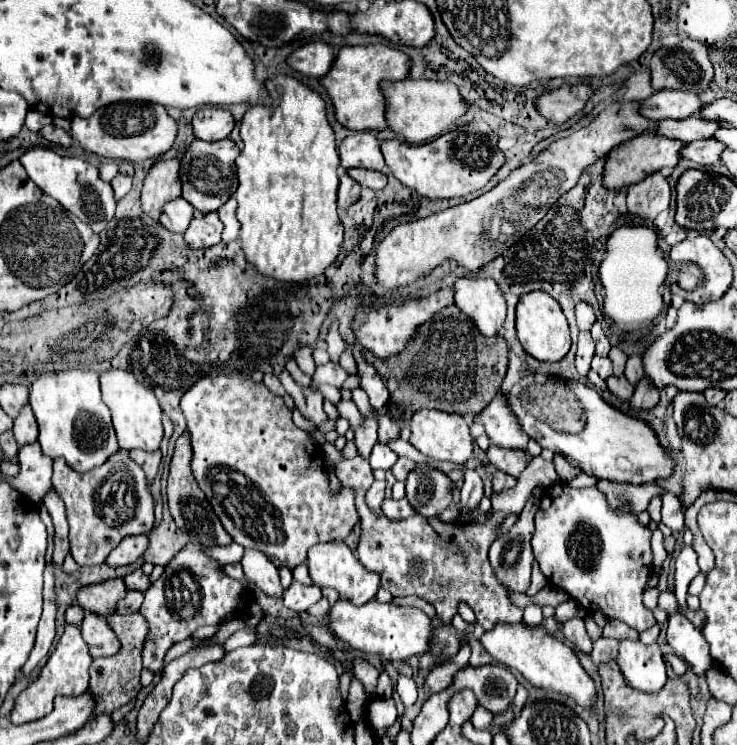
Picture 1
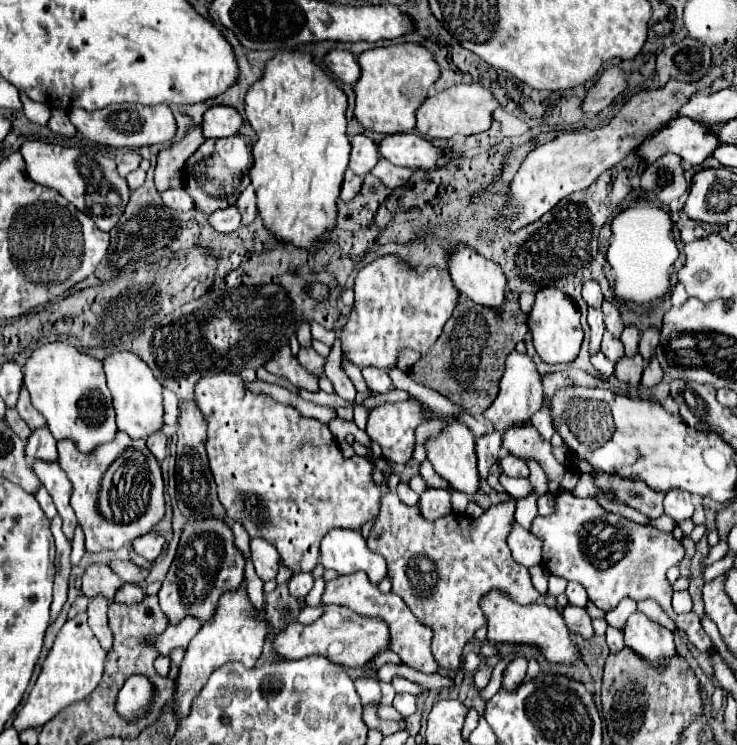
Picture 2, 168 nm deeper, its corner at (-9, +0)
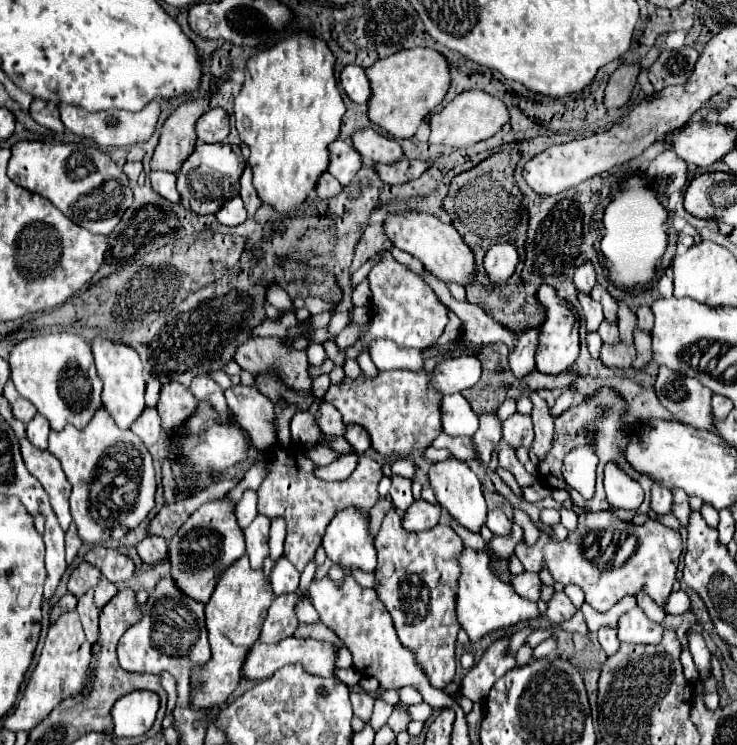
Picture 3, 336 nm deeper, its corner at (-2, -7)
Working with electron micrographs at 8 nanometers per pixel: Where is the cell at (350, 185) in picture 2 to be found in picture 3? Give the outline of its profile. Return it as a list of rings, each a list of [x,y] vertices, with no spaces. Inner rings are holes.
[[[322,174],[322,178],[318,180],[318,188],[316,188],[316,194],[318,198],[334,198],[338,196],[340,192],[344,190],[344,186],[332,176],[332,174]]]

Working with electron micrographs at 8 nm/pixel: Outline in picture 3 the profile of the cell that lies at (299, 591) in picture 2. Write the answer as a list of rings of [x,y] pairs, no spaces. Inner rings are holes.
[[[280,556],[280,560],[272,568],[274,594],[276,596],[292,594],[294,590],[298,590],[298,580],[300,580],[300,572],[284,556]]]

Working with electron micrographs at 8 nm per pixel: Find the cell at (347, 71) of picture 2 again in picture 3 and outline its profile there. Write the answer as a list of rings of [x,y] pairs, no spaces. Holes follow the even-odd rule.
[[[344,66],[340,72],[340,84],[344,88],[344,92],[350,96],[350,100],[358,102],[358,104],[366,104],[370,98],[370,82],[364,74],[364,68],[360,66]]]

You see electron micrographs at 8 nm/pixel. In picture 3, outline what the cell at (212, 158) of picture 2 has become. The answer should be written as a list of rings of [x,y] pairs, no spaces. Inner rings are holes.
[[[198,144],[178,172],[178,192],[190,210],[204,216],[216,214],[224,202],[240,194],[240,176],[246,162],[232,144]]]

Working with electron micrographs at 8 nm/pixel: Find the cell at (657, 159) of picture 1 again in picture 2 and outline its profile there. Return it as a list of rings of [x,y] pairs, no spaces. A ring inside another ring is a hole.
[[[677,117],[669,121],[661,131],[645,139],[637,149],[637,155],[647,163],[657,161],[665,153],[677,153],[689,165],[699,165],[719,147],[717,135],[699,121],[689,117]]]

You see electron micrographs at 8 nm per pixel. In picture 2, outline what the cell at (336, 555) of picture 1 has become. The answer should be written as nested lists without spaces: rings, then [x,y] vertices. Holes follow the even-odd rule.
[[[331,529],[321,541],[321,563],[325,569],[339,571],[339,575],[365,571],[375,585],[387,575],[385,559],[371,551],[361,531],[355,529]]]

